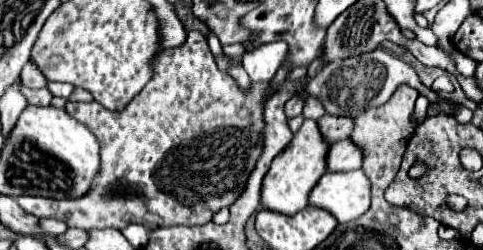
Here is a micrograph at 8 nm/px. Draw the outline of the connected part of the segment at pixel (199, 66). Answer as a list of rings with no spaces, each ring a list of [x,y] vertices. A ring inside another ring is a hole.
[[[189,31],[181,47],[161,49],[151,63],[153,79],[121,111],[109,111],[97,101],[67,101],[65,105],[65,111],[83,123],[101,145],[101,169],[93,177],[89,191],[77,199],[61,201],[21,195],[17,197],[21,209],[33,213],[35,217],[61,219],[67,227],[79,229],[123,229],[129,223],[141,223],[147,229],[157,229],[171,225],[203,225],[211,221],[215,211],[229,207],[237,199],[237,193],[245,187],[261,149],[259,131],[263,125],[263,101],[269,91],[269,83],[257,83],[249,93],[243,93],[231,75],[217,69],[201,31]]]

